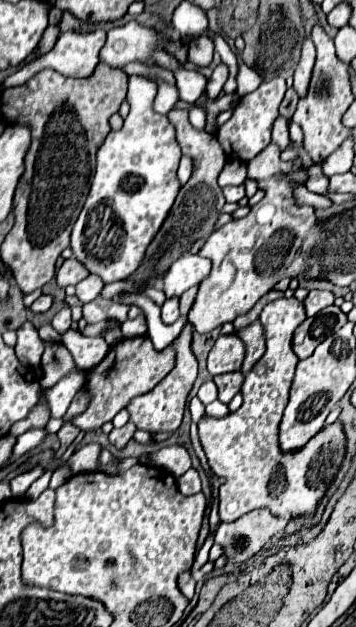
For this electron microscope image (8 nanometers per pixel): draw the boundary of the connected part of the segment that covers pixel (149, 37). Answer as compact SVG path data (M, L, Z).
M137 21L113 27L107 31L107 43L101 49L101 61L111 67L121 67L129 61L143 61L147 57L153 57L157 65L163 65L167 69L181 67L171 55L157 49L159 39L163 37L157 31L147 29Z

